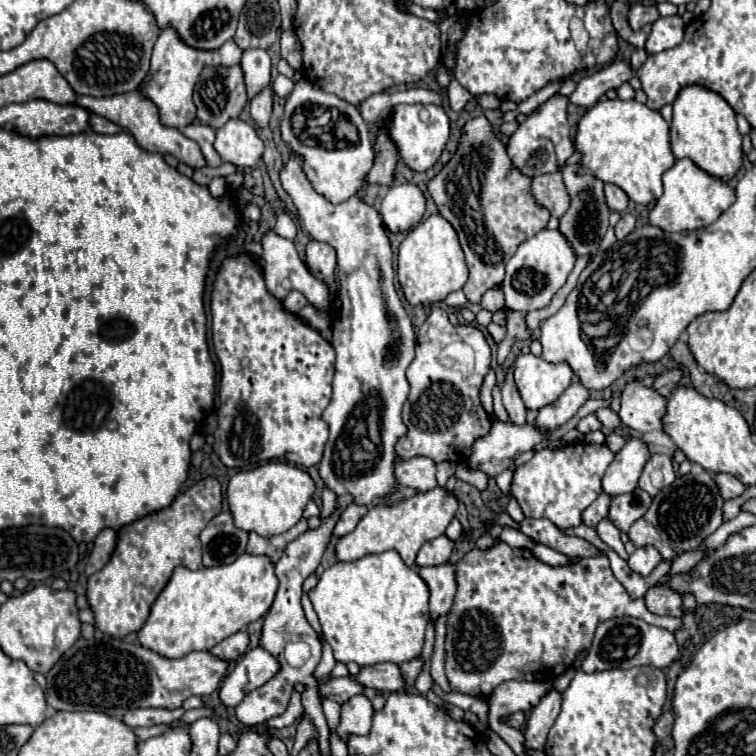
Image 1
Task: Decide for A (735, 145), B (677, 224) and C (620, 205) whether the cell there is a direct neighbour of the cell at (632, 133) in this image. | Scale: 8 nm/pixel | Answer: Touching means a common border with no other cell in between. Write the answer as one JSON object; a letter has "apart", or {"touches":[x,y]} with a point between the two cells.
{"A":{"touches":[670,143]},"B":{"touches":[662,181]},"C":{"touches":[621,189]}}

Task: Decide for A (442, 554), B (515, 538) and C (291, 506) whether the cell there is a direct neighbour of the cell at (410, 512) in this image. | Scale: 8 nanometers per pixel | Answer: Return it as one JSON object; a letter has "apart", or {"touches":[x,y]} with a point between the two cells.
{"A":{"touches":[423,544]},"B":"apart","C":"apart"}

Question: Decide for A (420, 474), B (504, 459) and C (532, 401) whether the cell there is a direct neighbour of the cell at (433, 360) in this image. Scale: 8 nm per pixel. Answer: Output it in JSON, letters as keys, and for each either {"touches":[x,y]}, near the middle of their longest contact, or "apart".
{"A":{"touches":[418,456]},"B":{"touches":[475,440]},"C":"apart"}

